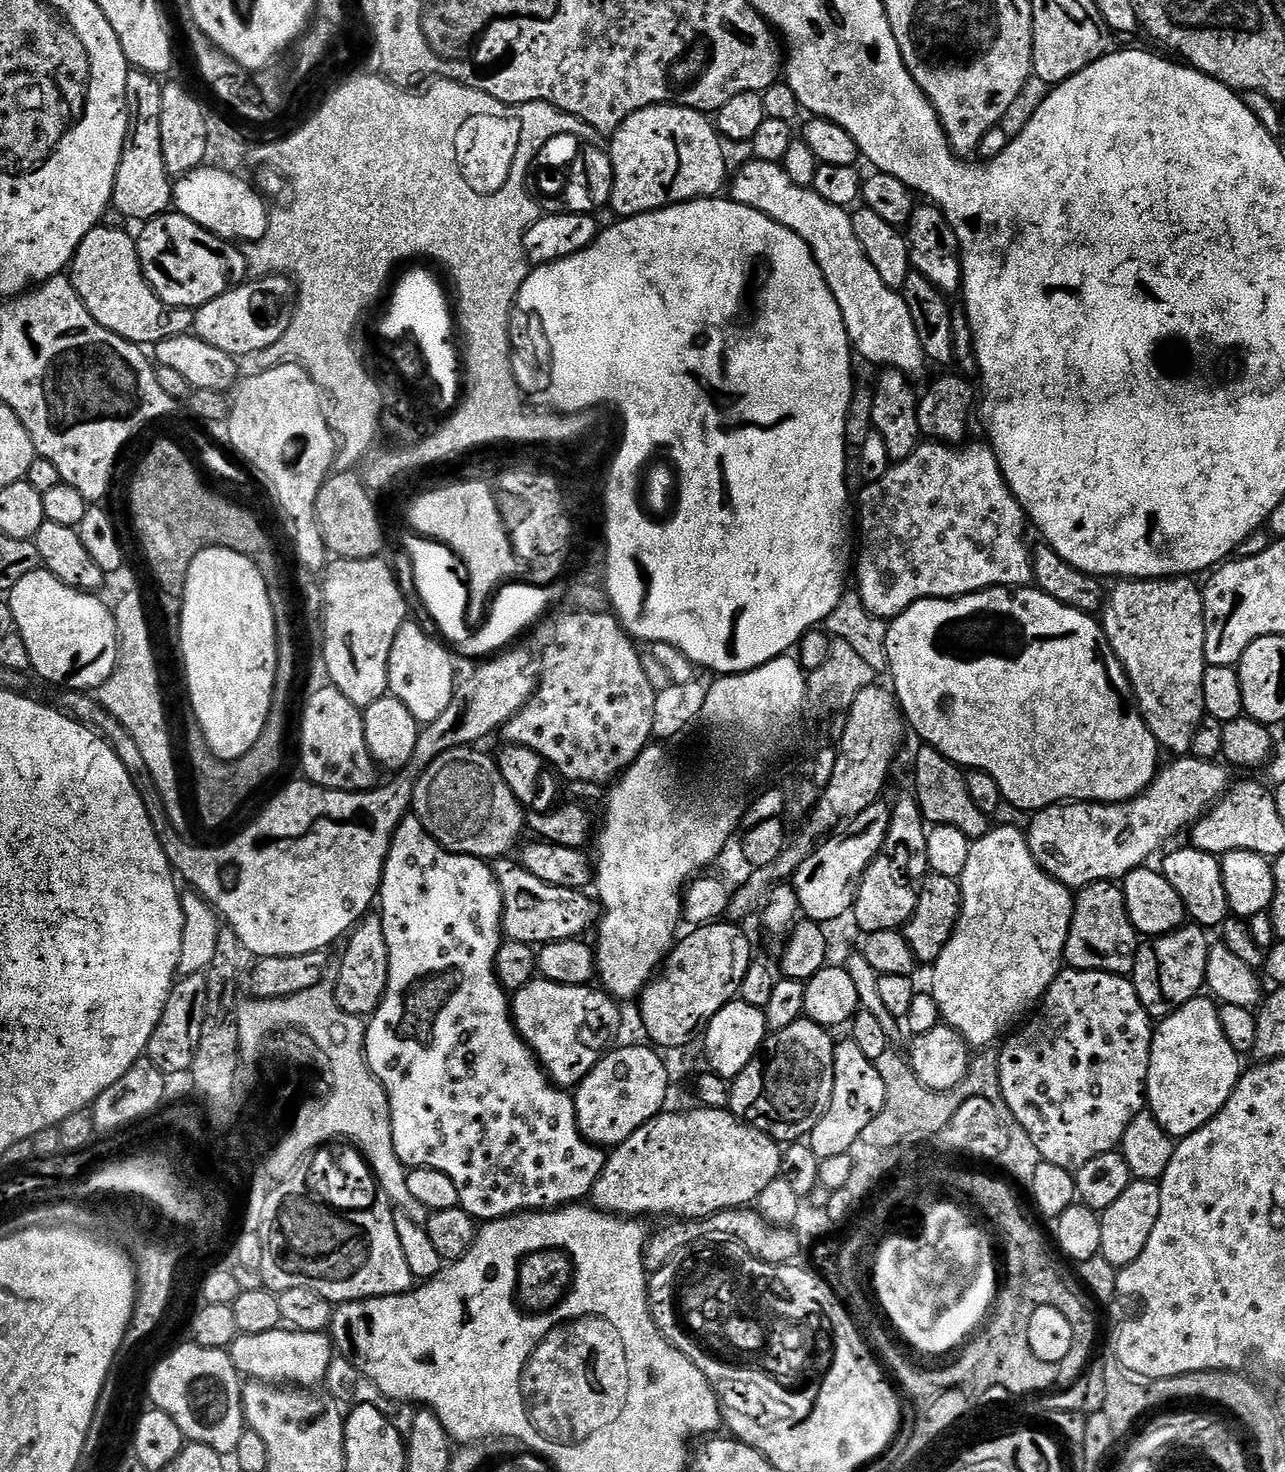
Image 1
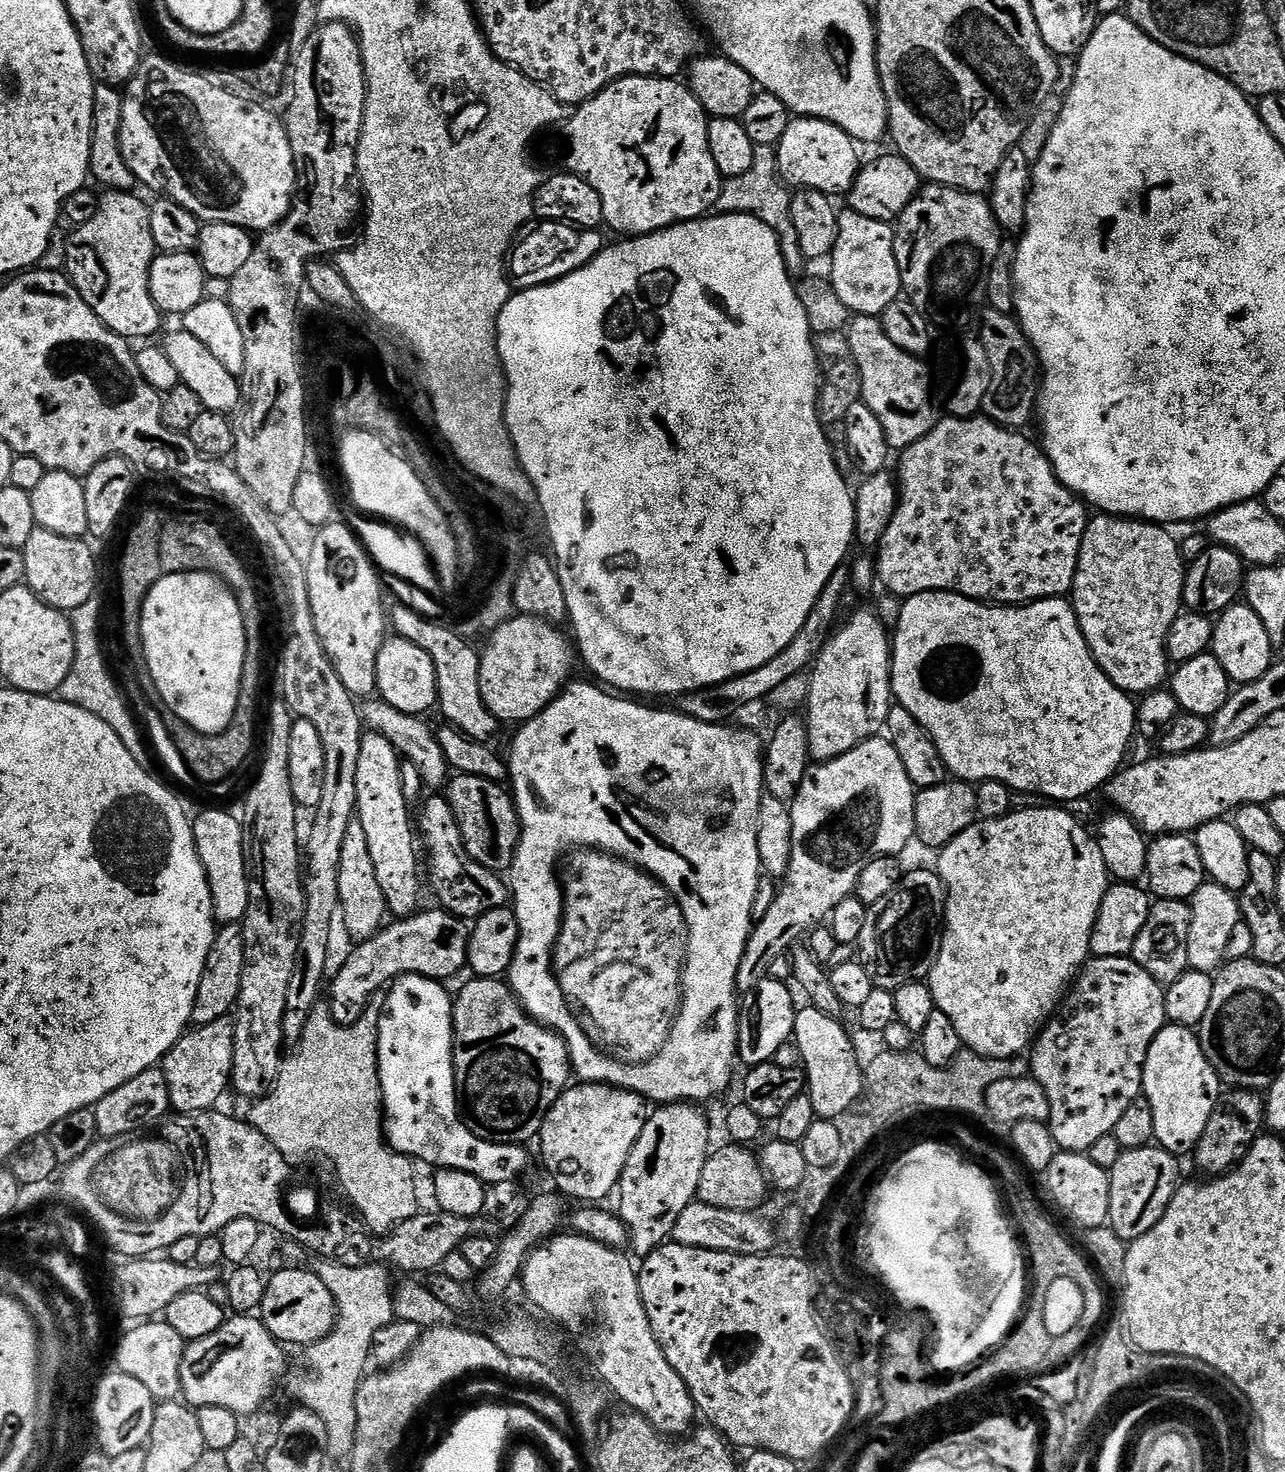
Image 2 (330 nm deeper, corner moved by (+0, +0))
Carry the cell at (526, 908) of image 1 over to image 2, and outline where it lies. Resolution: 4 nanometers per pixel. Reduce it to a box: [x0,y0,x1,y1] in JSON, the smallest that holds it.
[418,794,510,922]

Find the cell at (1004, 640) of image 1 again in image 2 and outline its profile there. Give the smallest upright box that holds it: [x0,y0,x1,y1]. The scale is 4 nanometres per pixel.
[892,592,1138,802]

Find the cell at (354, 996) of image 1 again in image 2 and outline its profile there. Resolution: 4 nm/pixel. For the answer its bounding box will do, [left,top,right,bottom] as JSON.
[338,819,389,942]

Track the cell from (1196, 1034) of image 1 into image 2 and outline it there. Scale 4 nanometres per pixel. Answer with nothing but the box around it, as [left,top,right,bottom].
[1142,1023,1222,1158]

